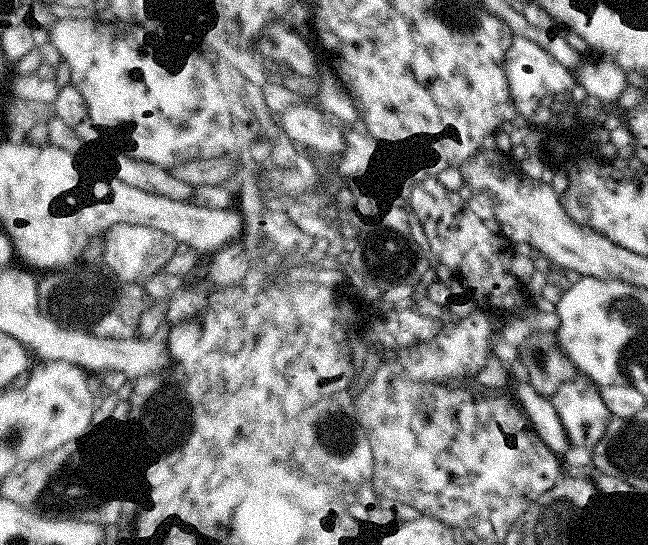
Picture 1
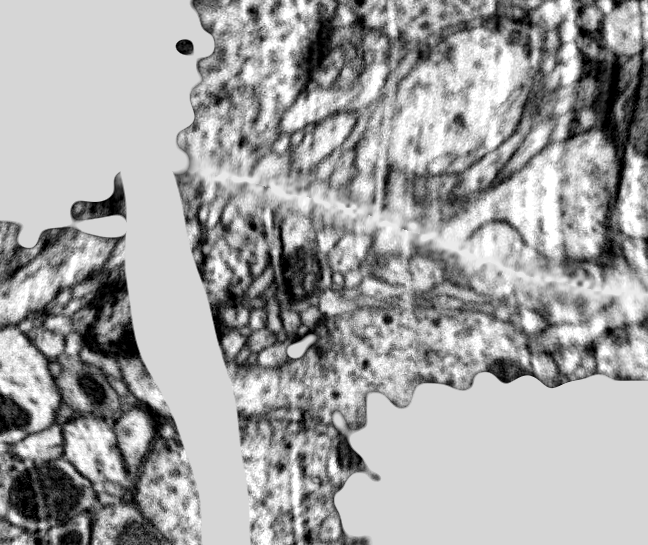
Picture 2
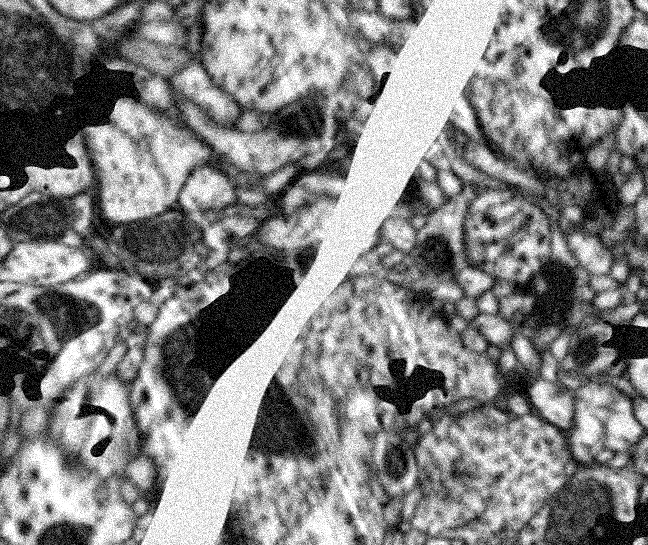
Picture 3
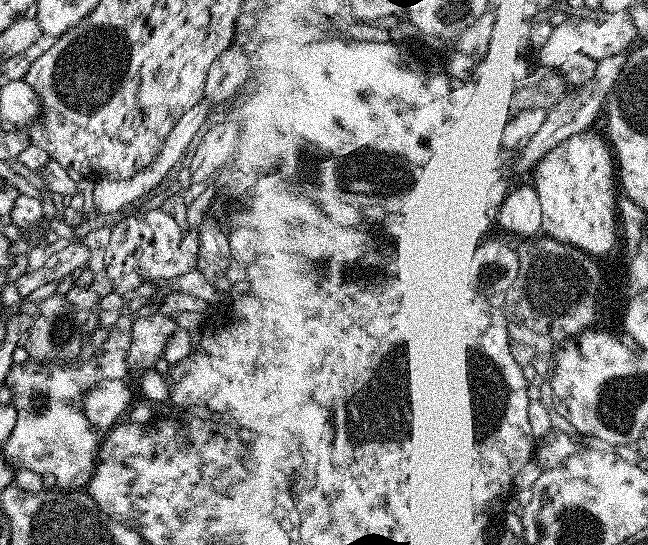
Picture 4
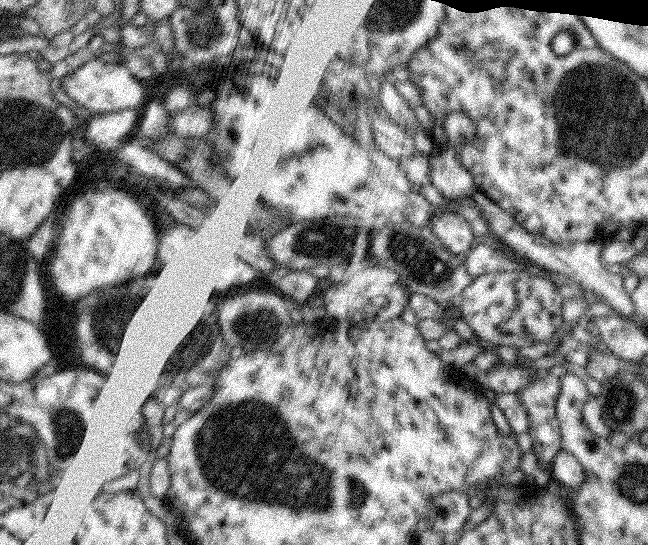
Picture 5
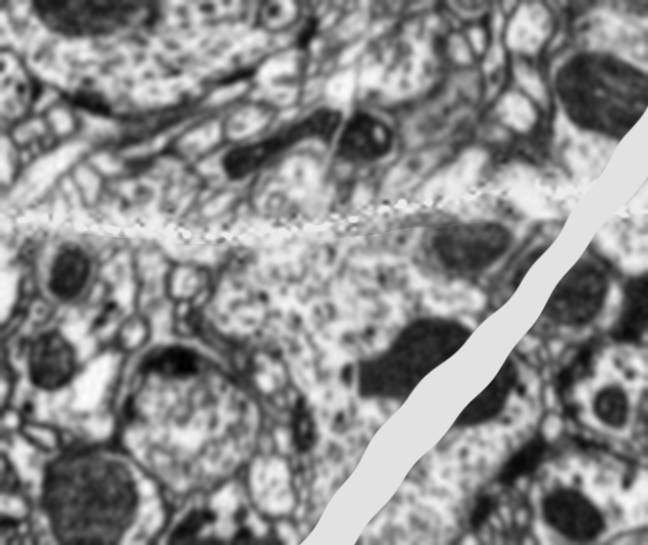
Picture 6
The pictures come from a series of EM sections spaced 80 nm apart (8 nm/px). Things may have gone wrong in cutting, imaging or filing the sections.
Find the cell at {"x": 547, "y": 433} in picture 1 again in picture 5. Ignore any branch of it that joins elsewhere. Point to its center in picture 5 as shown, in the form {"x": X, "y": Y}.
{"x": 567, "y": 470}

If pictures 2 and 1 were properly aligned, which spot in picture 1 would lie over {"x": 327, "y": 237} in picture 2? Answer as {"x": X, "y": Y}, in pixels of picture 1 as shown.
{"x": 351, "y": 224}

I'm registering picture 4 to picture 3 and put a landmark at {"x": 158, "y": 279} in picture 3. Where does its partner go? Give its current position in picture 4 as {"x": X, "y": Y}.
{"x": 549, "y": 335}

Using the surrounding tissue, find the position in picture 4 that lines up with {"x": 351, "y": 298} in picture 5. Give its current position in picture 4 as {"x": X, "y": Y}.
{"x": 327, "y": 232}

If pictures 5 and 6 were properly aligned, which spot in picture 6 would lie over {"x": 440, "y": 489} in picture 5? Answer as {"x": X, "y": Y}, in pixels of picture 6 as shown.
{"x": 279, "y": 353}

